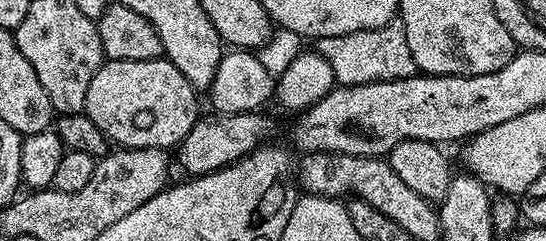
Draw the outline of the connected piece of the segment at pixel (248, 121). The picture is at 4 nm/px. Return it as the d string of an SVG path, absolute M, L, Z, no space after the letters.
M230 112L227 118L199 117L198 123L188 132L188 136L177 147L176 162L187 170L187 175L201 176L214 170L222 170L233 162L239 162L245 154L251 154L267 141L270 122L262 112Z

